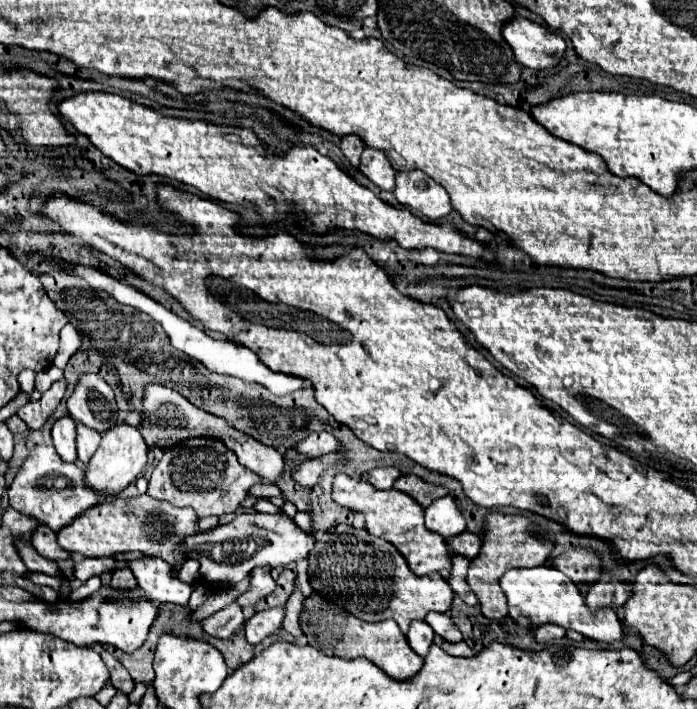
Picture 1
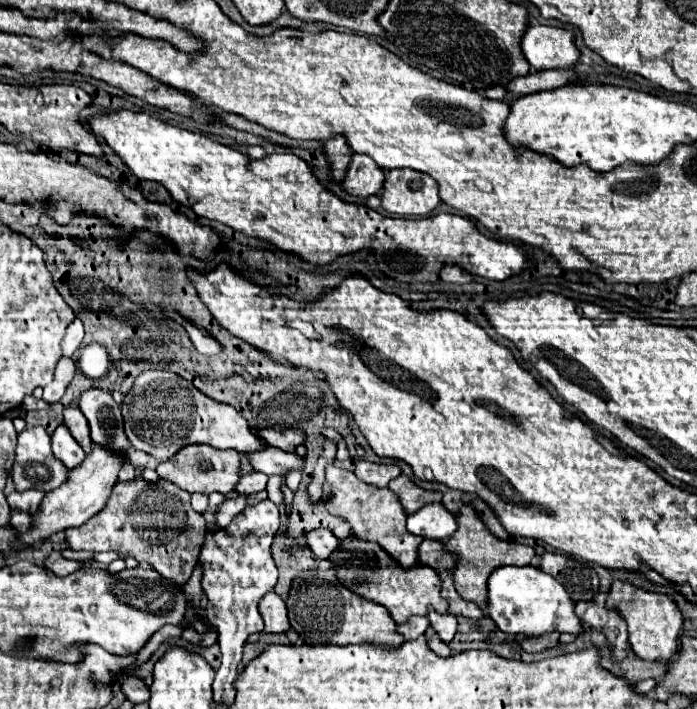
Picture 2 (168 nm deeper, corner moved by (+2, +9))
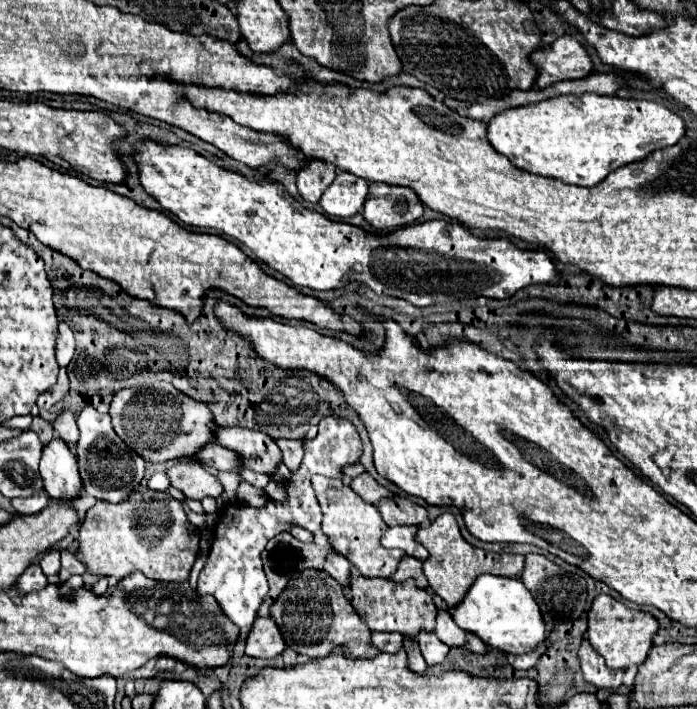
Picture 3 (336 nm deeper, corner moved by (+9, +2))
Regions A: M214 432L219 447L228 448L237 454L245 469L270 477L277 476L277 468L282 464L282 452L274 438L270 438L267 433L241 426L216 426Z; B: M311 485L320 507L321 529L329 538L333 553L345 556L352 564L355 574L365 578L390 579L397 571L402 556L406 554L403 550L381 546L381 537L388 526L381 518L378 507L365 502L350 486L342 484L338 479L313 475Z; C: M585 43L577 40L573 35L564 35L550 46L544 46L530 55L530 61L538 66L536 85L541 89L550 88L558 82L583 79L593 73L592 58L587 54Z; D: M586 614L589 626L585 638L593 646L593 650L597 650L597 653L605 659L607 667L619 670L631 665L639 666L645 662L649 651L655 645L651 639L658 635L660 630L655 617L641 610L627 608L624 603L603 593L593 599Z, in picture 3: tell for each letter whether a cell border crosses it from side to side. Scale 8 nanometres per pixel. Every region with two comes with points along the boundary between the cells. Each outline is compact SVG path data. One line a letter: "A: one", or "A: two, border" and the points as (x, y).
A: one
B: one
C: one
D: one

